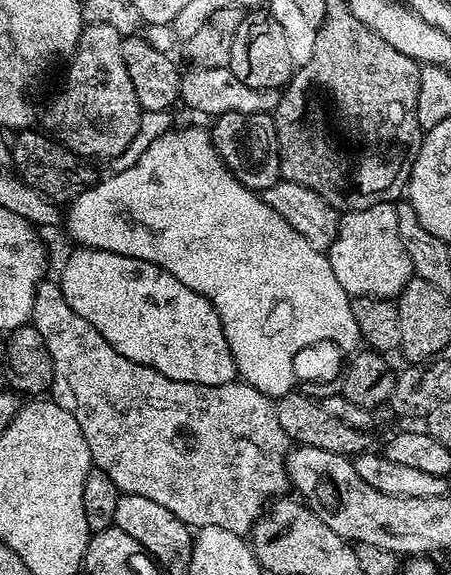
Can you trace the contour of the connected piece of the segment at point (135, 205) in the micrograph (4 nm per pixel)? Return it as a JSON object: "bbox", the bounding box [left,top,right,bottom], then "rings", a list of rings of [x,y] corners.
{"bbox":[65,128,360,398],"rings":[[[179,128],[164,133],[163,136],[157,138],[145,154],[141,155],[137,164],[122,170],[120,173],[108,175],[108,180],[100,182],[96,188],[87,188],[75,201],[71,204],[71,209],[65,212],[65,224],[67,220],[67,232],[76,241],[74,242],[81,248],[100,248],[106,252],[113,254],[121,254],[129,258],[137,258],[149,262],[153,266],[157,266],[161,270],[165,270],[169,274],[173,274],[173,278],[177,278],[177,282],[181,282],[185,286],[189,286],[189,290],[193,290],[197,294],[201,294],[206,300],[210,300],[211,304],[217,310],[217,314],[221,318],[221,326],[225,330],[225,338],[229,342],[229,350],[235,359],[235,370],[238,379],[242,383],[253,386],[261,394],[278,398],[287,395],[292,391],[293,385],[296,383],[293,370],[294,355],[299,350],[304,350],[311,343],[325,342],[338,344],[343,350],[355,350],[360,347],[359,331],[357,330],[357,322],[353,319],[353,310],[351,309],[351,297],[347,295],[347,291],[341,286],[341,282],[337,282],[336,276],[333,274],[333,266],[329,266],[326,255],[318,252],[313,246],[309,246],[309,242],[301,234],[297,234],[297,230],[293,230],[293,226],[289,226],[287,222],[279,214],[277,210],[273,210],[263,200],[262,195],[256,189],[246,188],[246,186],[233,175],[230,170],[223,164],[219,152],[213,146],[210,131],[204,128]]]}

